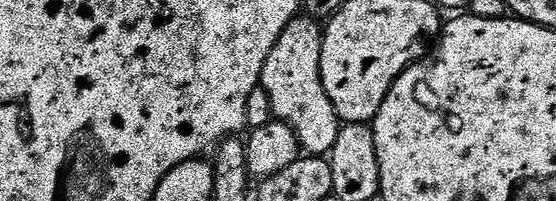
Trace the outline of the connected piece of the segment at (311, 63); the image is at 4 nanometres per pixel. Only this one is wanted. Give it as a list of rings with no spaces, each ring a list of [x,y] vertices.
[[[289,25],[287,29],[280,34],[274,49],[270,49],[270,57],[266,57],[266,65],[260,74],[260,87],[266,93],[269,105],[272,107],[271,114],[279,122],[284,123],[296,135],[301,148],[309,156],[324,157],[329,154],[338,137],[342,121],[336,115],[334,105],[326,93],[326,89],[320,80],[320,41],[322,31],[319,26],[308,27],[303,31],[297,25]]]

